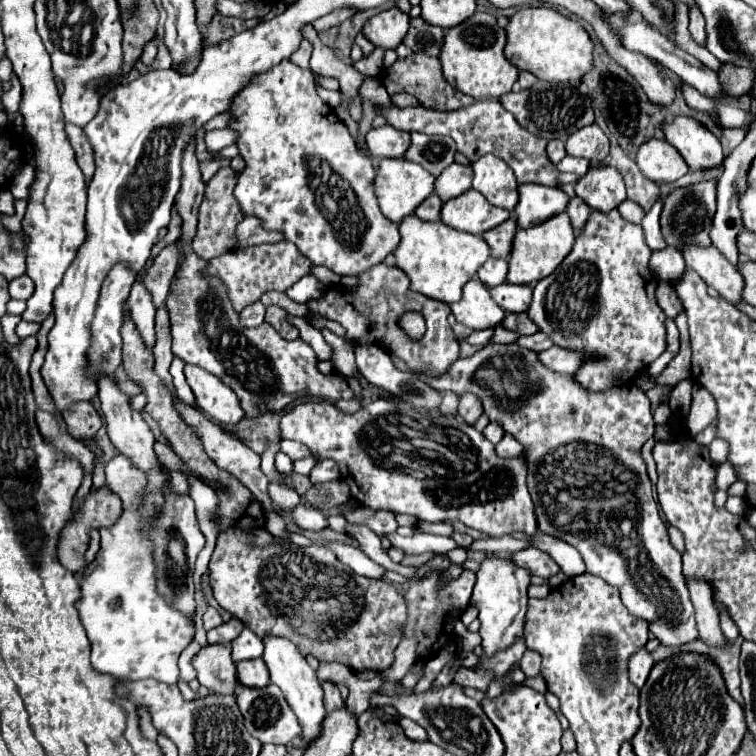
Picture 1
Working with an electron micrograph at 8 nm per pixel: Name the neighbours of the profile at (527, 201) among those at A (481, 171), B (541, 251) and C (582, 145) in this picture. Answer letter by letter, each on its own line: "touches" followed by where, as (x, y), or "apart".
A: touches (518, 198)
B: touches (542, 222)
C: apart

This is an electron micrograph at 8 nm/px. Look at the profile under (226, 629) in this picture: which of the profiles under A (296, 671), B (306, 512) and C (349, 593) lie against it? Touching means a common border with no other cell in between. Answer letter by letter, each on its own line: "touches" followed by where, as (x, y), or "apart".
A: apart
B: apart
C: touches (239, 620)

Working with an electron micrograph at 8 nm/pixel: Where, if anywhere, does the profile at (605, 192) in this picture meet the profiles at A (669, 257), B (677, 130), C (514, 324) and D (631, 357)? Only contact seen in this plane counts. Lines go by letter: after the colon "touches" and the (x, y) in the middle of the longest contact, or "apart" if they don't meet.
A: apart
B: apart
C: apart
D: touches (603, 212)

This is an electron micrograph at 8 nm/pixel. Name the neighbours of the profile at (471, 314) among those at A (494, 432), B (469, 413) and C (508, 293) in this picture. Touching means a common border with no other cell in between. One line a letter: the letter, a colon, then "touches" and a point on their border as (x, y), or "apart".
A: apart
B: apart
C: touches (496, 302)

